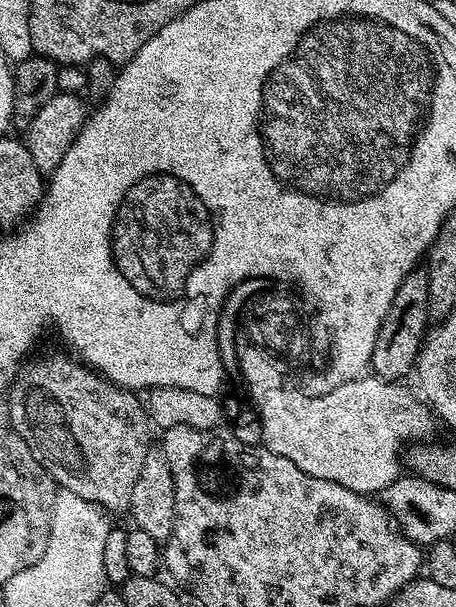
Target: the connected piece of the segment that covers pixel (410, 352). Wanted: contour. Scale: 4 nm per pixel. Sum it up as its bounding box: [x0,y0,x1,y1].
[371,267,430,381]

